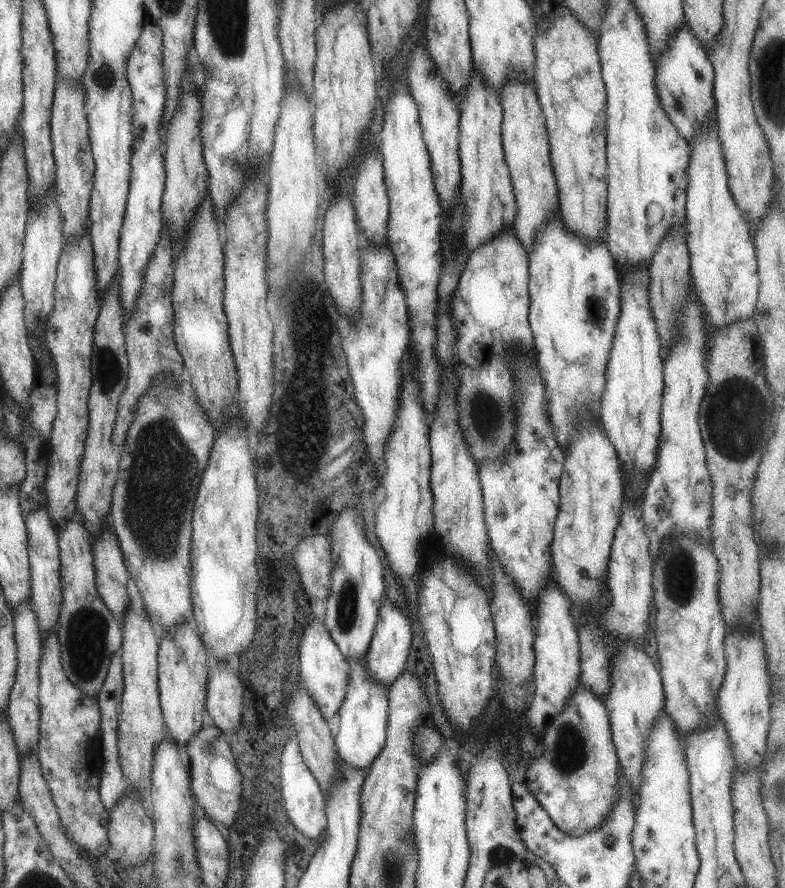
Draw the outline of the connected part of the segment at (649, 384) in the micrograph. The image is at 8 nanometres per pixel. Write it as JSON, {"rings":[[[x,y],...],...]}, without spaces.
{"rings":[[[617,266],[619,276],[619,318],[604,368],[604,389],[600,398],[600,428],[611,441],[620,462],[624,496],[635,501],[644,491],[656,461],[660,435],[660,402],[663,390],[660,340],[648,303],[647,269]]]}

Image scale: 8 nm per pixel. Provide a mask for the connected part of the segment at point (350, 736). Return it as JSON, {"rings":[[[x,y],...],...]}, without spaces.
{"rings":[[[347,656],[347,686],[343,702],[338,710],[339,726],[334,736],[337,756],[354,769],[367,769],[381,752],[386,741],[386,720],[388,711],[388,687],[375,680],[367,670],[367,656]]]}

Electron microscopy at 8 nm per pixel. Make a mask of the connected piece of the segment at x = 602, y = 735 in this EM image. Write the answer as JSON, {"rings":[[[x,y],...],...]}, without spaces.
{"rings":[[[578,682],[564,709],[547,725],[535,757],[528,768],[523,770],[524,775],[519,781],[523,782],[536,802],[545,809],[553,824],[569,837],[579,837],[602,825],[619,794],[616,783],[618,760],[603,701],[590,690],[583,689]]]}

